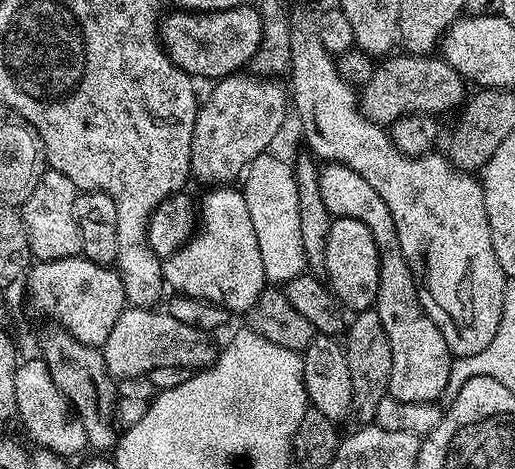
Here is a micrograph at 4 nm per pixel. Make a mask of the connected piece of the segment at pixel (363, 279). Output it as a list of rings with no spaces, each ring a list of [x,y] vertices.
[[[334,218],[331,233],[327,233],[324,278],[342,308],[350,312],[370,310],[376,304],[379,289],[379,253],[371,229],[358,219]]]

